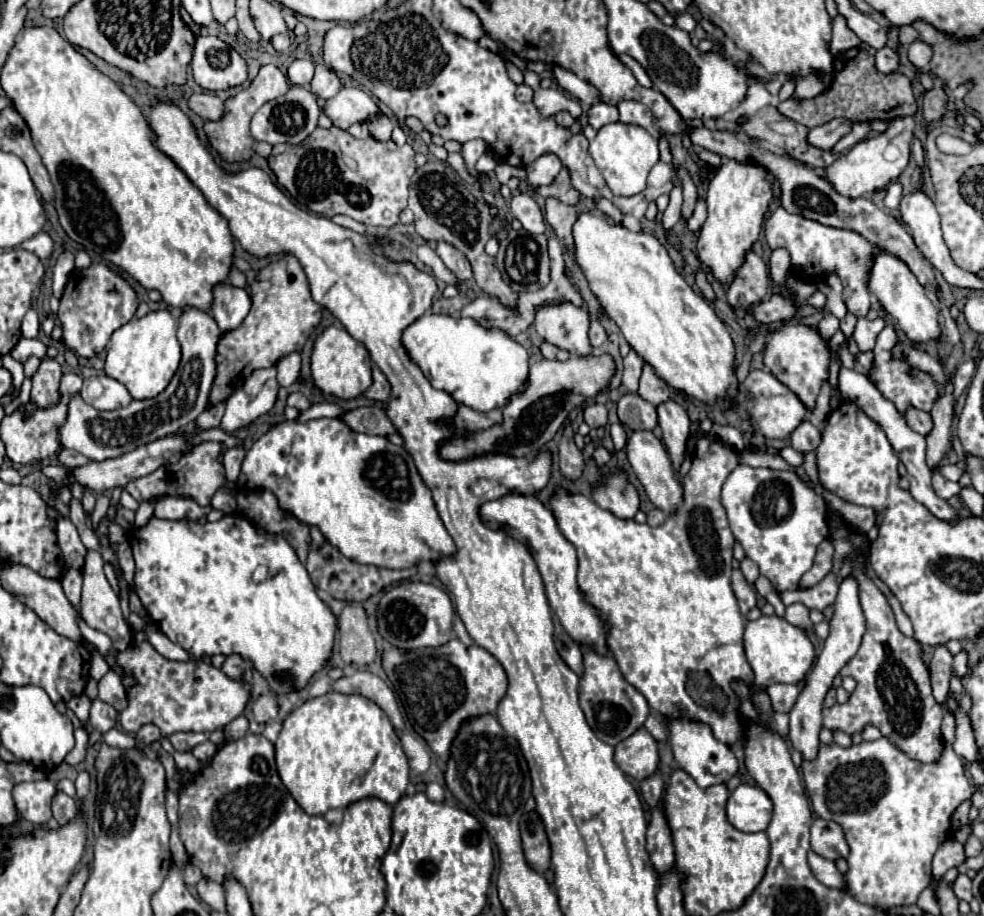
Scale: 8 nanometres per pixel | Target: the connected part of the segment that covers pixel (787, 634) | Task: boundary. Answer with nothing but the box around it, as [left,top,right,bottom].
[745,615,815,687]

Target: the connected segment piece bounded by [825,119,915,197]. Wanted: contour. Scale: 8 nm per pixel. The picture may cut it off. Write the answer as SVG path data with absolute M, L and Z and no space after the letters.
M893 119L885 133L859 141L853 149L841 155L831 167L827 167L825 179L829 179L829 183L833 183L833 187L841 195L849 197L863 197L875 189L887 187L891 181L899 179L899 175L905 171L909 163L913 127L915 127L913 119Z

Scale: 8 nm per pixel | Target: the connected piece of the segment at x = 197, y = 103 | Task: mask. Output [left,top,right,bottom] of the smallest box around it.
[187,93,227,121]

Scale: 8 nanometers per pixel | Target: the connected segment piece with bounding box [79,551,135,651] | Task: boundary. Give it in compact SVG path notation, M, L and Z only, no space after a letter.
M87 551L87 557L85 557L85 565L83 565L83 591L81 591L81 619L91 627L91 629L97 629L97 631L103 631L111 637L113 641L113 647L117 651L125 651L129 649L135 639L133 639L133 633L121 613L121 607L119 607L119 597L117 593L113 591L113 587L109 585L105 573L103 573L103 557L99 555L99 551Z

